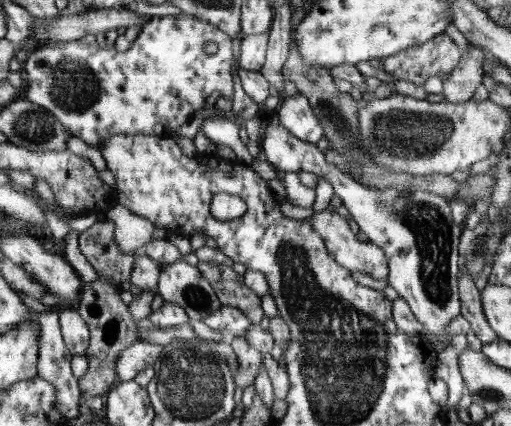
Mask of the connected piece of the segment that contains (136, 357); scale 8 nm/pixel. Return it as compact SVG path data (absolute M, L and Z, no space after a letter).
M138 340L131 346L128 346L119 355L116 371L118 382L129 382L142 370L152 366L158 359L164 346L158 344L145 343Z

